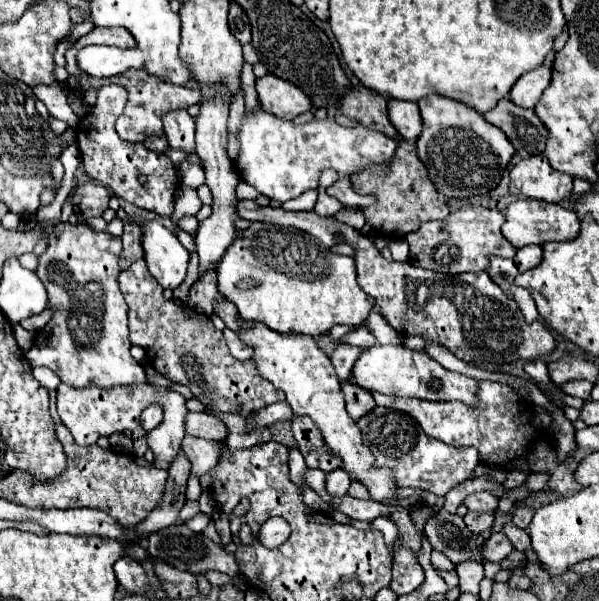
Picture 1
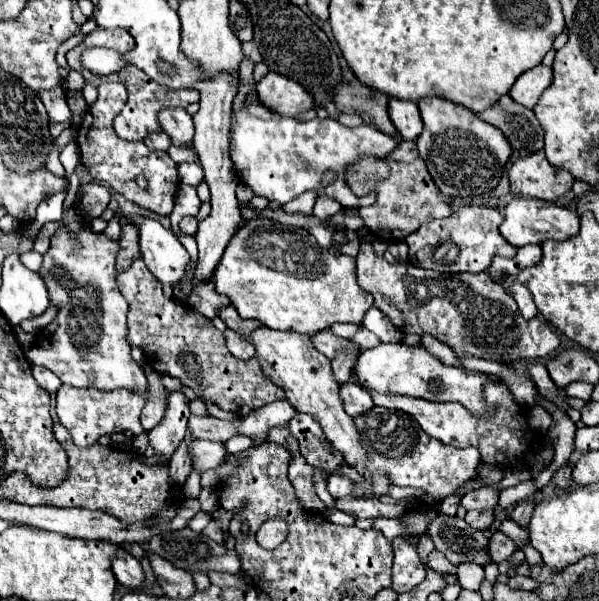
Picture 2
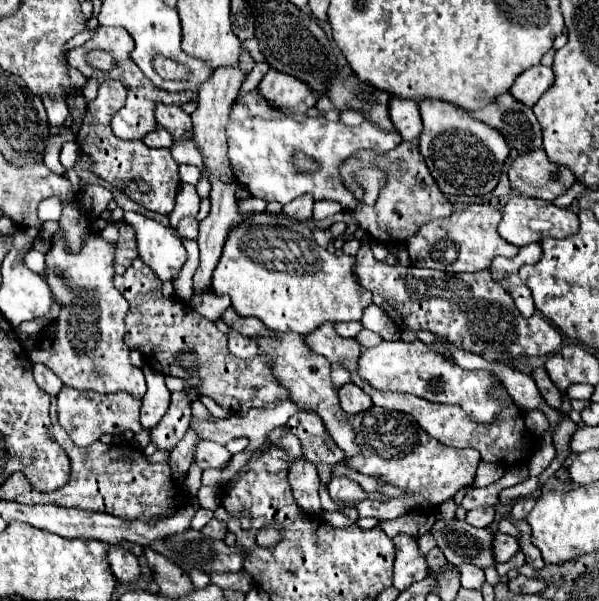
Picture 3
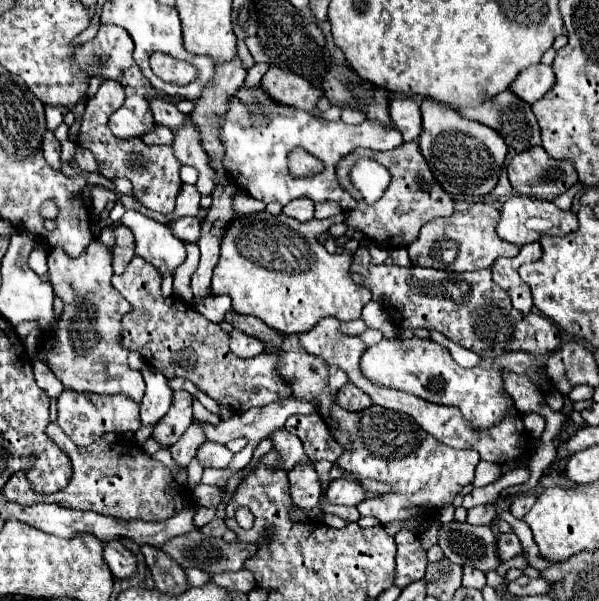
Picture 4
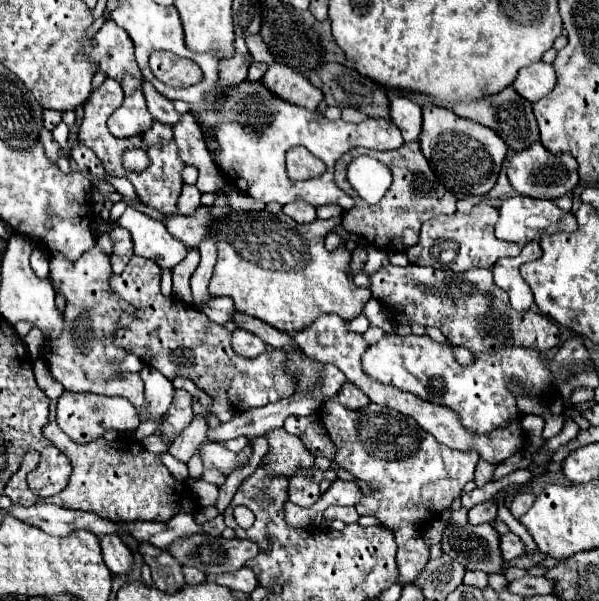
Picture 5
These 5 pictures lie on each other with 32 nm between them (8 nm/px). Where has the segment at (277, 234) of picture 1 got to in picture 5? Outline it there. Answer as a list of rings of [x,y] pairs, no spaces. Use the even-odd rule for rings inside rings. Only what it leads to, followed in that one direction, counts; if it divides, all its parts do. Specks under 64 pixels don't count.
[[[198,206],[194,214],[164,216],[164,226],[186,248],[198,248],[208,236],[214,238],[218,248],[218,262],[210,278],[208,290],[212,296],[230,296],[238,312],[246,312],[262,322],[284,330],[296,332],[308,326],[316,316],[334,312],[344,320],[356,318],[370,298],[366,288],[354,286],[346,268],[350,252],[340,246],[334,252],[324,248],[324,238],[338,228],[340,218],[316,220],[312,224],[296,224],[282,212],[228,212],[222,222],[212,218],[210,206]]]

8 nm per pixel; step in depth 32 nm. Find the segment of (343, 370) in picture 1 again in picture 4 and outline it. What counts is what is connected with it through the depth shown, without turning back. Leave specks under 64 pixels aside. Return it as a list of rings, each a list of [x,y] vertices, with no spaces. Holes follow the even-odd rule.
[[[328,366],[328,390],[330,390],[332,394],[336,394],[346,382],[348,382],[348,376],[346,376],[340,368]]]

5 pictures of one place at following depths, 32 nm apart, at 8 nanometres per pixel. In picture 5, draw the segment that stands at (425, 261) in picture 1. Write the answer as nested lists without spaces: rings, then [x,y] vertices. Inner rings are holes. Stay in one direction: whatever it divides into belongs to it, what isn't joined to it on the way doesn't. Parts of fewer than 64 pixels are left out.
[[[486,202],[476,204],[468,214],[456,212],[452,216],[434,216],[426,220],[420,230],[420,240],[416,246],[408,248],[408,260],[416,266],[430,266],[438,270],[464,272],[472,266],[492,268],[496,260],[504,256],[516,256],[520,246],[514,242],[500,242],[494,236],[494,226],[498,220],[498,210]]]

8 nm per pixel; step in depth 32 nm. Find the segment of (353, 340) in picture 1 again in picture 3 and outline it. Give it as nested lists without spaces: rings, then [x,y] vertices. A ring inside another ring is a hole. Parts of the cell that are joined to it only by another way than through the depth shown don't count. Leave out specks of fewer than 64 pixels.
[[[362,330],[362,332],[356,336],[356,340],[360,340],[360,344],[362,344],[364,348],[372,348],[372,346],[376,346],[376,344],[382,342],[382,338],[380,338],[376,332],[372,332],[372,330]]]

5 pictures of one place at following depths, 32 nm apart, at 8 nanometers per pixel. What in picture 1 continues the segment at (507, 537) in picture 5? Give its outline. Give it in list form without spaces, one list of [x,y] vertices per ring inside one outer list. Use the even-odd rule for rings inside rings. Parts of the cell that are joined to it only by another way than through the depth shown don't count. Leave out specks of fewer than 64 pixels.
[[[494,532],[484,544],[484,558],[488,562],[502,562],[512,550],[512,542],[502,532]]]

